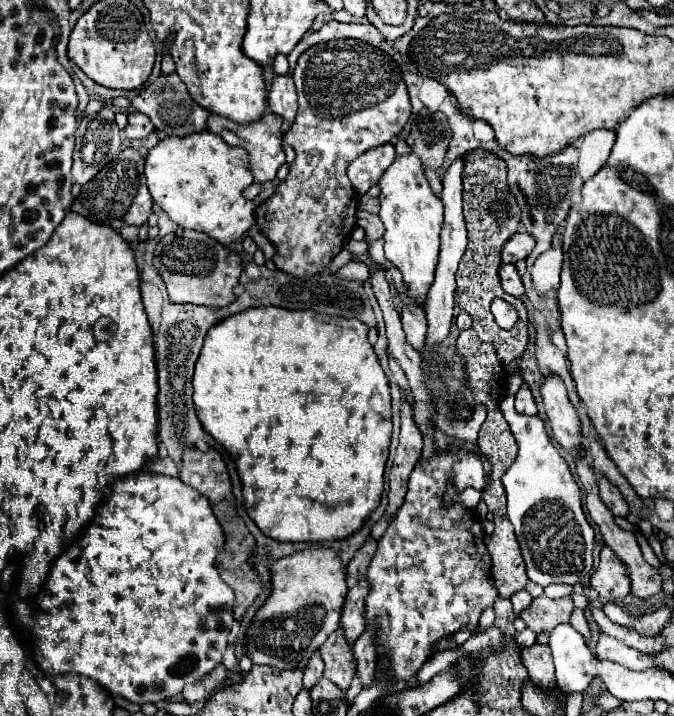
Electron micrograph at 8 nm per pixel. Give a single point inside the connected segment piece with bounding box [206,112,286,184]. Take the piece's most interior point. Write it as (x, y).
(262, 140)

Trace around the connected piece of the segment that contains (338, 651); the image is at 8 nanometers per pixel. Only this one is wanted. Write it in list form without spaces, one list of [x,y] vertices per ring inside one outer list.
[[[340,626],[336,632],[328,636],[324,646],[320,646],[320,656],[326,664],[324,676],[332,680],[342,690],[350,688],[352,676],[356,674],[356,658],[354,658],[354,642],[344,636],[344,628]]]

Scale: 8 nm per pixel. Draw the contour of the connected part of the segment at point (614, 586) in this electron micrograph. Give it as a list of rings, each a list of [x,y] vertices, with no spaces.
[[[602,544],[600,564],[590,576],[590,586],[606,600],[620,600],[630,592],[628,568],[606,544]]]

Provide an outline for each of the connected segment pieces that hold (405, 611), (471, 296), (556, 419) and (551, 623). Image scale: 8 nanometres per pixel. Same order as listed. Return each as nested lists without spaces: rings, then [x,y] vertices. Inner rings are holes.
[[[462,446],[448,448],[444,452],[438,452],[438,456],[430,458],[428,462],[418,462],[418,466],[410,474],[404,504],[400,506],[384,536],[378,540],[378,550],[368,568],[370,594],[366,598],[366,620],[376,620],[380,626],[376,652],[390,658],[390,668],[384,672],[384,678],[396,678],[396,690],[414,688],[416,670],[420,670],[420,666],[430,658],[430,648],[434,646],[434,642],[442,636],[458,632],[460,628],[476,630],[482,612],[492,606],[498,596],[490,574],[492,562],[484,544],[484,530],[480,520],[464,506],[442,506],[442,494],[448,482],[454,482],[458,490],[464,490],[468,486],[482,490],[486,486],[484,466],[476,450]]]
[[[472,150],[464,154],[464,218],[468,228],[468,248],[466,254],[460,260],[458,272],[456,272],[456,294],[458,294],[458,306],[466,310],[474,320],[476,334],[490,342],[498,358],[508,366],[512,360],[516,360],[528,344],[528,310],[520,298],[514,298],[502,290],[498,270],[502,266],[500,252],[504,244],[510,240],[512,234],[518,232],[518,224],[522,218],[522,208],[516,202],[516,196],[510,192],[506,176],[508,166],[502,158],[488,150]],[[494,298],[502,298],[510,302],[518,310],[518,324],[512,330],[502,330],[490,312],[490,304]]]
[[[550,372],[548,376],[544,376],[540,394],[544,400],[546,416],[548,416],[548,422],[552,426],[554,438],[558,440],[558,444],[562,448],[568,448],[568,450],[572,450],[572,454],[576,454],[576,450],[582,448],[580,420],[578,420],[574,406],[568,400],[566,386],[558,378],[558,374]]]
[[[538,596],[532,600],[532,604],[526,610],[522,610],[520,618],[526,622],[526,626],[534,634],[542,634],[542,632],[550,634],[558,624],[570,620],[572,608],[574,608],[574,604],[572,604],[570,596],[564,596],[558,600]]]

